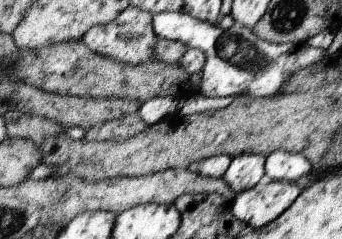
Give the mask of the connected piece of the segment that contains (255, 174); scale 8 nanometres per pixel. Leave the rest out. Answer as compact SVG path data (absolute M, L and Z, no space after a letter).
M241 154L232 158L227 171L222 175L223 181L229 185L233 193L255 187L266 180L266 157L261 154Z

